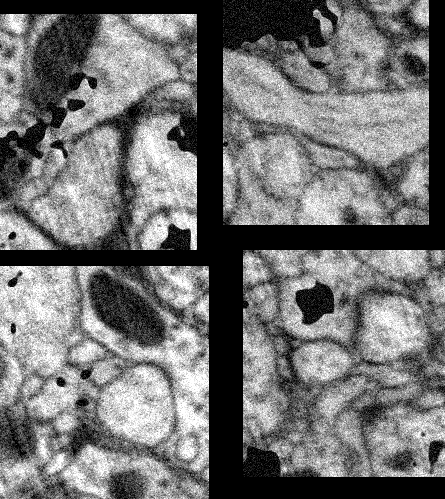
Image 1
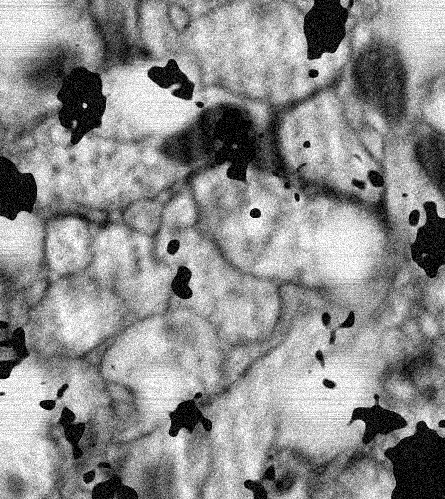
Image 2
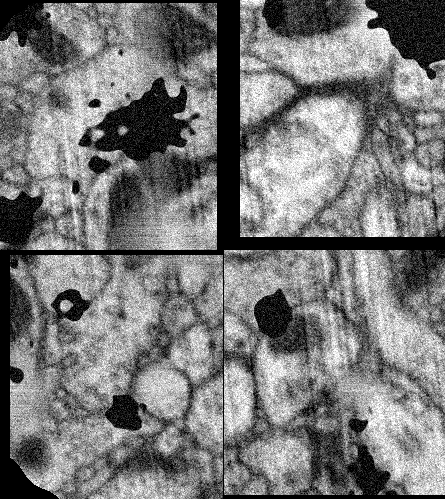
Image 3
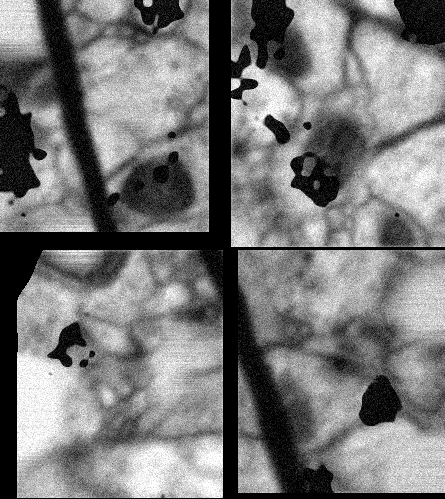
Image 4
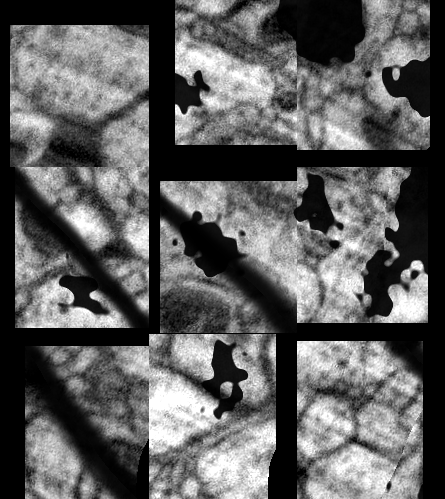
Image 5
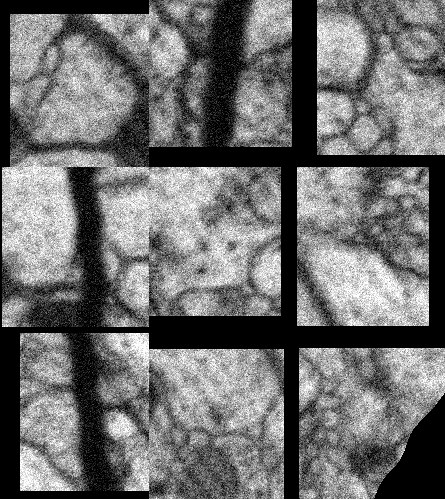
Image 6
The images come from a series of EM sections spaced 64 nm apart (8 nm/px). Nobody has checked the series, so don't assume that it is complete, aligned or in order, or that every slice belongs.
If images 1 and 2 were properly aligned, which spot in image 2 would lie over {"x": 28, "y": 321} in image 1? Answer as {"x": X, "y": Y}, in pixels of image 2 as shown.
{"x": 239, "y": 38}

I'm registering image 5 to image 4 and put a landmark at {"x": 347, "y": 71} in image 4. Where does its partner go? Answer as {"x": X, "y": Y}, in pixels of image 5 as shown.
{"x": 319, "y": 123}

